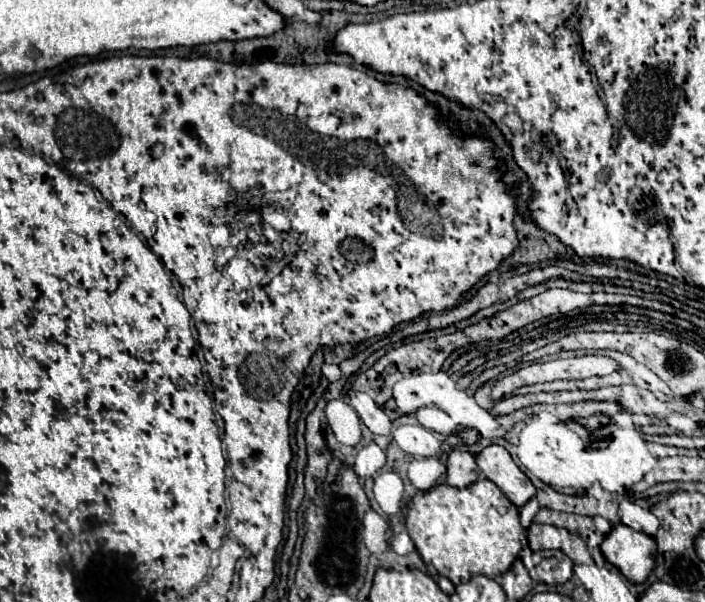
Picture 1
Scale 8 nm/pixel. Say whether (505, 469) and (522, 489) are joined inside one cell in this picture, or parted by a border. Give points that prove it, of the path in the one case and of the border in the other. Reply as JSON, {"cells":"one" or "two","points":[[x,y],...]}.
{"cells":"one","points":[[513,480]]}

